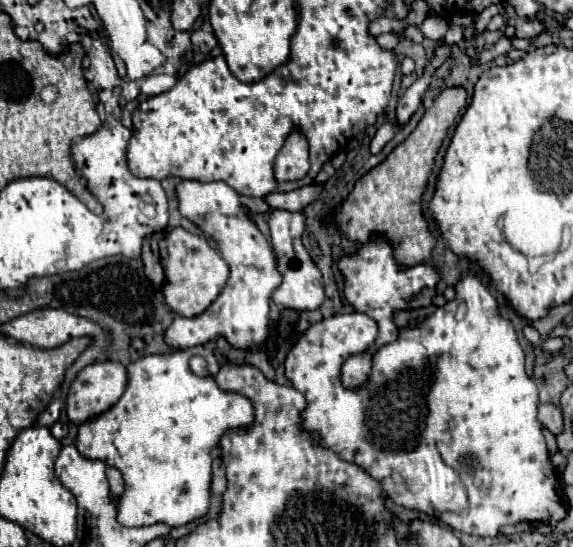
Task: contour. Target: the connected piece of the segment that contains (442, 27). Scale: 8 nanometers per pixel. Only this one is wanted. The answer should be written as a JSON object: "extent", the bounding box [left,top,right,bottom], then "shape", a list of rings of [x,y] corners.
{"extent":[419,16,449,41],"shape":[[[428,16],[419,28],[425,37],[433,41],[438,41],[444,38],[449,25],[442,17]]]}

